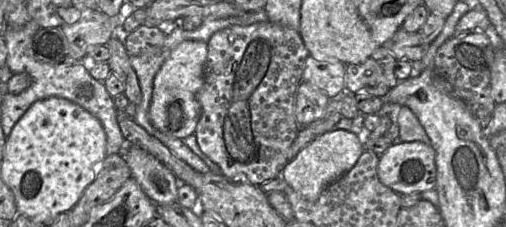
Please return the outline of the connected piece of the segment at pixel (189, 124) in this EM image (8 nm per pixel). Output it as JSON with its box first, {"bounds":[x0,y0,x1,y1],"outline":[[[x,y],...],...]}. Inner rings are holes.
{"bounds":[149,40,207,140],"outline":[[[186,40],[180,43],[154,78],[149,119],[156,129],[170,137],[183,140],[196,131],[201,113],[199,93],[203,85],[207,50],[207,43],[203,41]]]}

